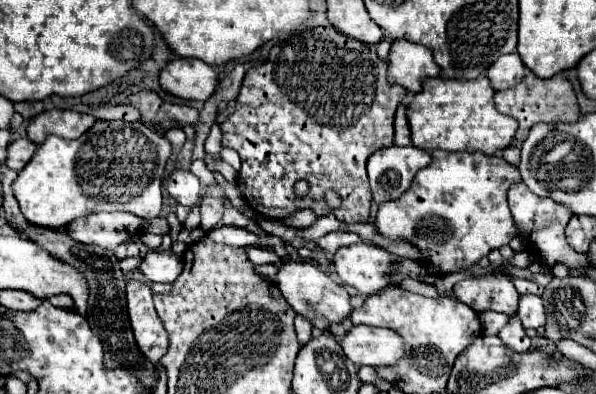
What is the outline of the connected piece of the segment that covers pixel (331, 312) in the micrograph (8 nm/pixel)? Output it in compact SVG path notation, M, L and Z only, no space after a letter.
M262 236L258 240L258 244L254 246L260 246L260 248L272 248L282 260L282 268L278 268L278 274L276 274L276 286L280 288L282 296L286 298L286 302L296 310L296 314L308 318L312 322L312 326L320 328L320 330L328 330L328 326L332 322L340 322L344 320L346 316L350 316L352 312L352 306L350 306L350 294L346 292L344 286L336 284L326 272L322 272L316 264L312 262L296 262L288 256L286 248L284 248L284 240L278 238L278 236Z

